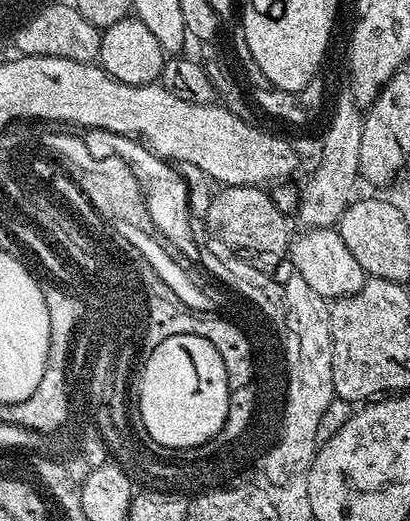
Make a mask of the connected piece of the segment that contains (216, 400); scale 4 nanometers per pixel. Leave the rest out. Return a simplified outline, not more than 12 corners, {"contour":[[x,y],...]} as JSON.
{"contour":[[194,334],[140,372],[150,440],[189,448],[228,417],[226,366]]}

